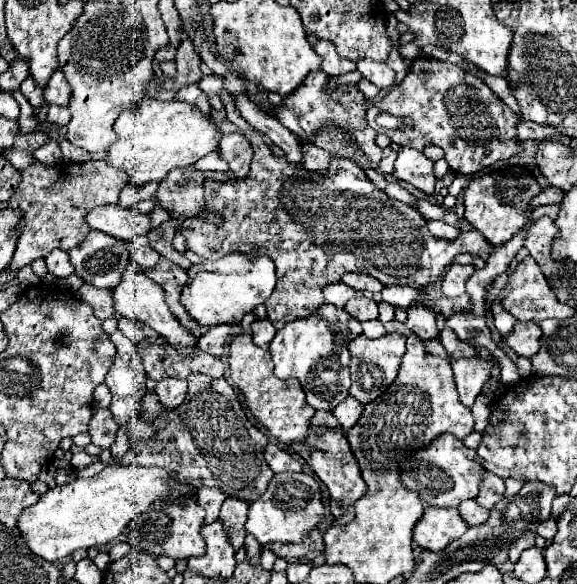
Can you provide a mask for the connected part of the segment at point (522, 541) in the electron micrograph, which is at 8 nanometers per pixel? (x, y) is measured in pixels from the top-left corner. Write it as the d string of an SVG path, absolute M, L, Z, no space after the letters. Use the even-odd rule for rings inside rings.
M525 532L523 536L519 536L515 542L511 542L511 550L509 550L509 560L517 562L521 552L535 546L535 532Z

